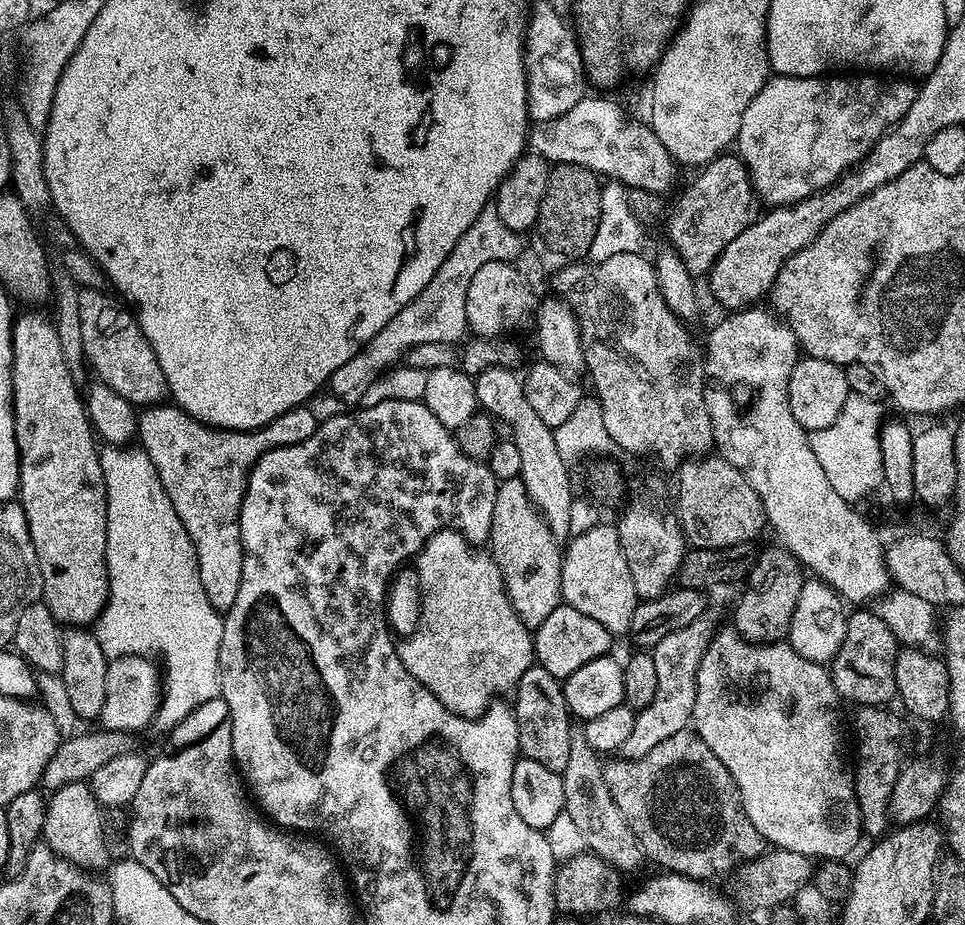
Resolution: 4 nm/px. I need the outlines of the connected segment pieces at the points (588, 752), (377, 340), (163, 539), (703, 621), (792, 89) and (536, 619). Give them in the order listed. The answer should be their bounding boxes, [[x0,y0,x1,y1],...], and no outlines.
[[564,726,645,873],[328,204,524,406],[94,446,220,730],[619,614,718,760],[734,74,917,206],[490,476,562,630]]

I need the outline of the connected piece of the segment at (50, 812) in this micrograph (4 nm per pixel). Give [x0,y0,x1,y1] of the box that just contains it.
[43,781,108,870]

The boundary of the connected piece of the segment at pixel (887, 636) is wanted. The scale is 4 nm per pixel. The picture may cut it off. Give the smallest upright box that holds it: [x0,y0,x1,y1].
[830,610,898,706]

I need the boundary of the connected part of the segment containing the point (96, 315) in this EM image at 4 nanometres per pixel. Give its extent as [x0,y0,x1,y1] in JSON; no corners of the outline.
[78,288,169,406]

